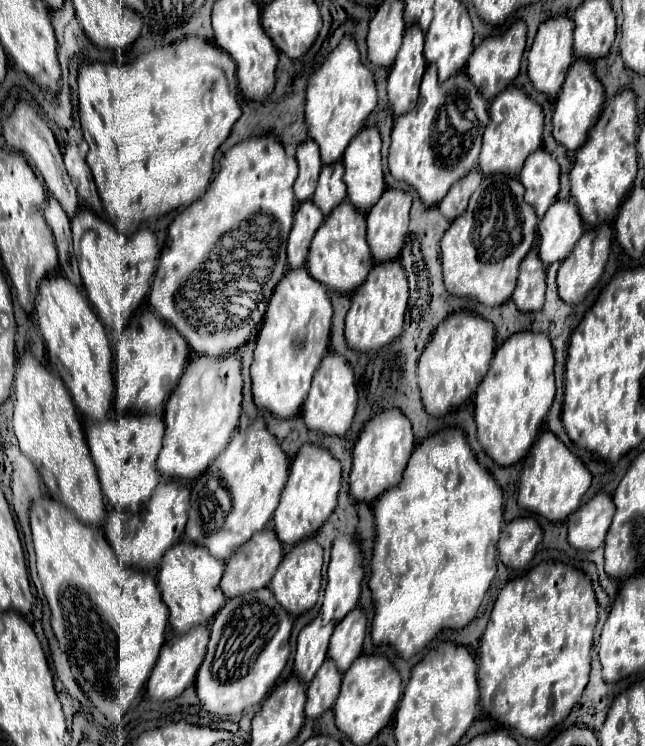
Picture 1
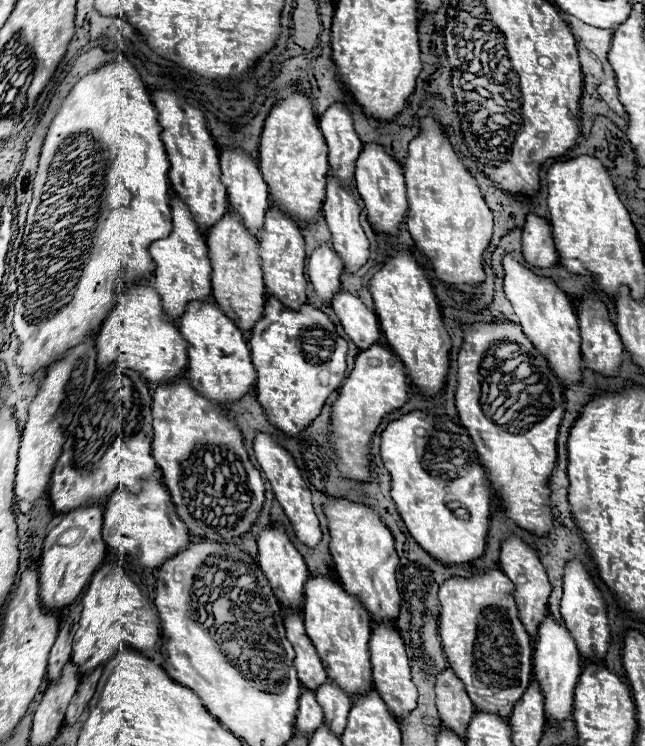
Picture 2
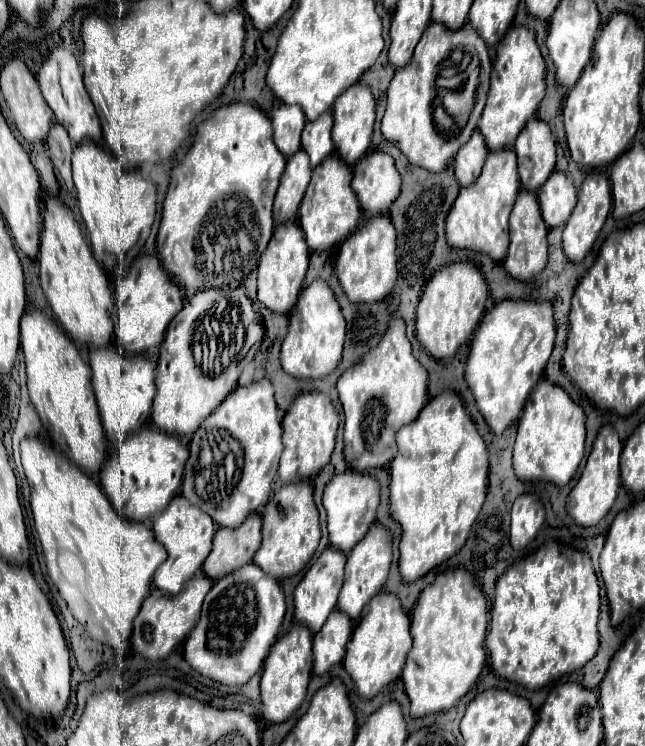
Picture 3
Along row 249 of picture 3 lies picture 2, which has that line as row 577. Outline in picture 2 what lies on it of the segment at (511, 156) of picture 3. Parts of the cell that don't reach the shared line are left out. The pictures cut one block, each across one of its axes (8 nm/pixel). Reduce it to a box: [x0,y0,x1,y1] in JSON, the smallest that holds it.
[438,568,532,716]

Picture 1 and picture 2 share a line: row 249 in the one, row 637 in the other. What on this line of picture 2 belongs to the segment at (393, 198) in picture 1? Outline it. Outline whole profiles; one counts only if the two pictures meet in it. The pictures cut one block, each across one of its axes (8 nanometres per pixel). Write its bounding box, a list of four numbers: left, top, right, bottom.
[368,624,416,718]

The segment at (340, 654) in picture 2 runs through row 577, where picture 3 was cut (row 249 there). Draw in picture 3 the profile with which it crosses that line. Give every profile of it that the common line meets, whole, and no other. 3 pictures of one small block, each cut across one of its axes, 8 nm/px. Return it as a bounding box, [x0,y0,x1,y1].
[298,152,362,250]

